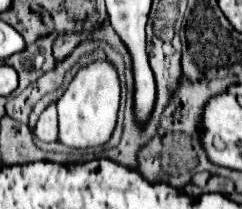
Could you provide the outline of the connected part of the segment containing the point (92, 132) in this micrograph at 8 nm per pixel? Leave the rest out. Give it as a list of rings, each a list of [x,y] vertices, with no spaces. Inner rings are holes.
[[[96,61],[84,67],[82,71],[78,71],[78,75],[72,79],[68,89],[56,103],[58,127],[60,127],[58,141],[72,149],[90,149],[108,143],[116,125],[118,101],[120,101],[120,81],[116,69],[108,61]]]

